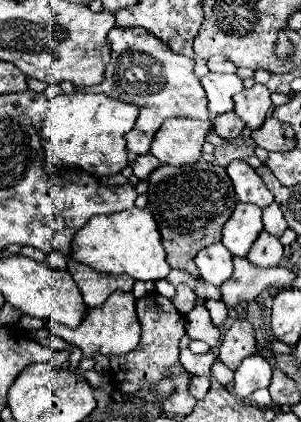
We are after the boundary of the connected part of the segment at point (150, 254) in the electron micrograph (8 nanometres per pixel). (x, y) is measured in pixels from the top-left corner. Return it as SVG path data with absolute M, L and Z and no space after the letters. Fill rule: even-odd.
M130 208L106 216L92 216L84 228L74 236L72 258L92 266L98 272L130 274L134 280L160 280L166 278L170 266L162 246L156 220L148 208Z

